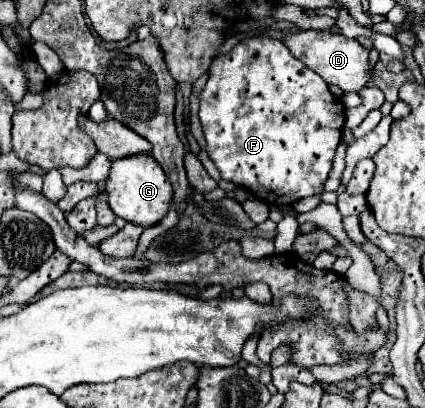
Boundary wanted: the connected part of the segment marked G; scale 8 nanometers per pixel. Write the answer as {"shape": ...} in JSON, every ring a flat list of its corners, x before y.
{"shape":[[150,153,128,155,128,157,112,161,110,175,106,179,106,195,108,195,108,203,110,203,112,211,118,217,122,217,130,223,142,225,142,227,150,227,150,225,158,223,170,209,172,185,168,181,166,173,162,171,162,167,154,161,154,157]]}

